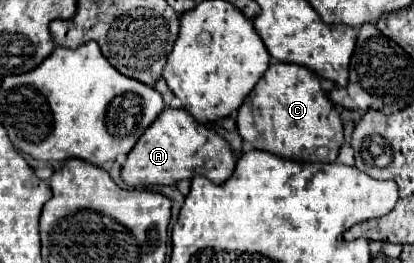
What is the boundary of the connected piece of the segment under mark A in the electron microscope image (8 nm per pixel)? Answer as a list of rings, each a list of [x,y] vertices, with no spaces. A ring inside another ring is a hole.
[[[167,107],[127,155],[121,179],[129,187],[175,185],[177,181],[193,179],[195,175],[205,175],[213,183],[223,183],[235,171],[235,161],[229,143],[221,135],[197,123],[189,111]]]

